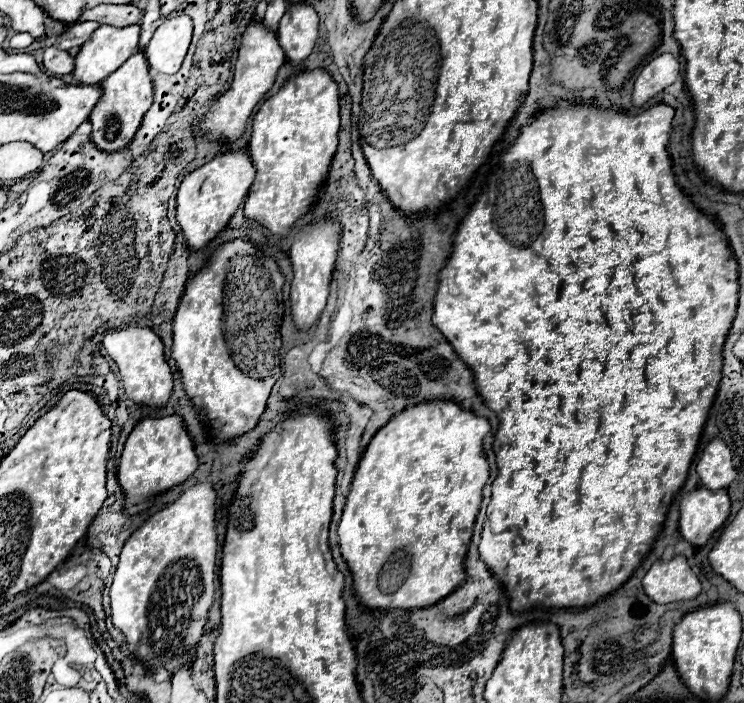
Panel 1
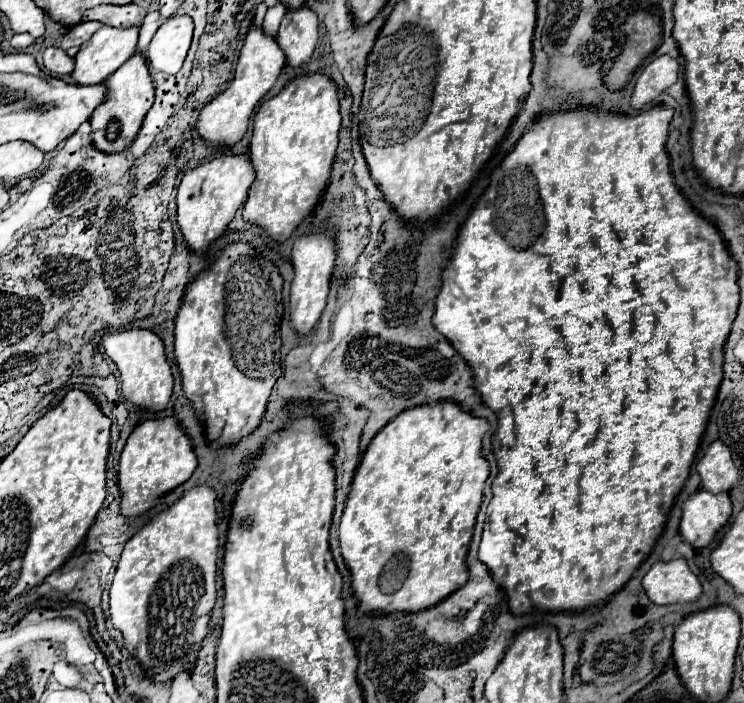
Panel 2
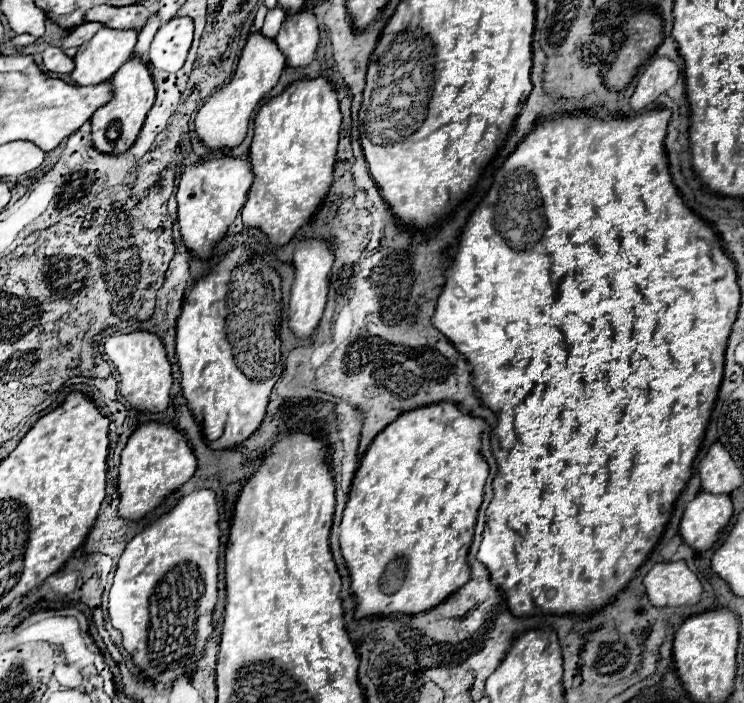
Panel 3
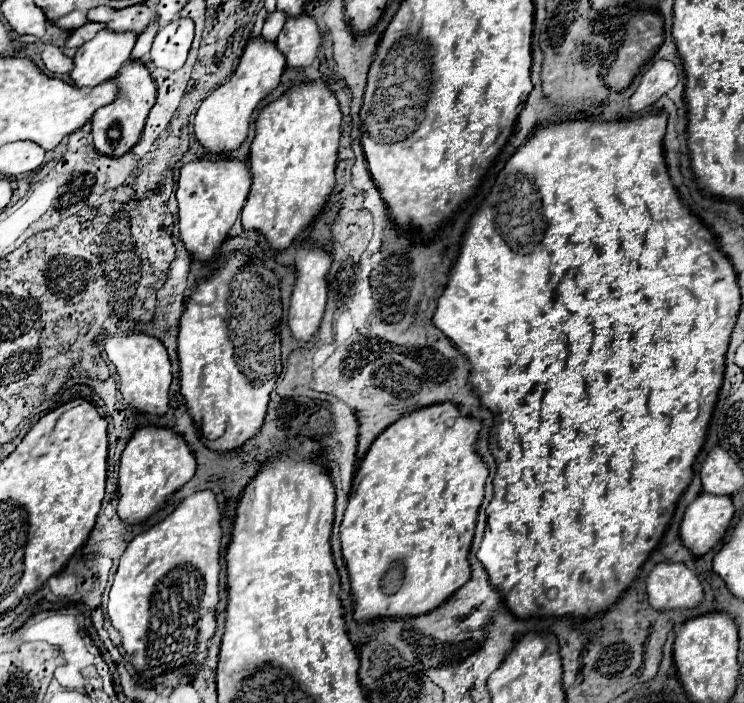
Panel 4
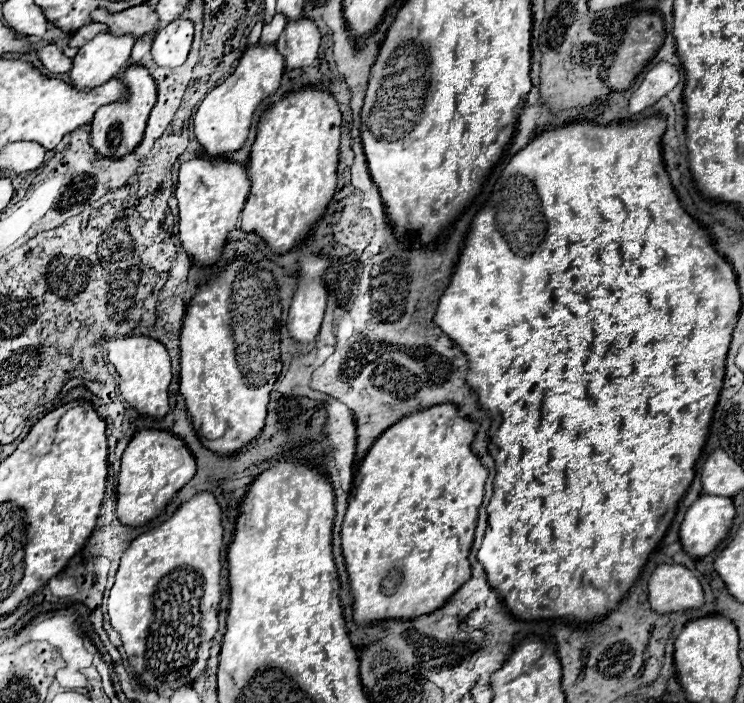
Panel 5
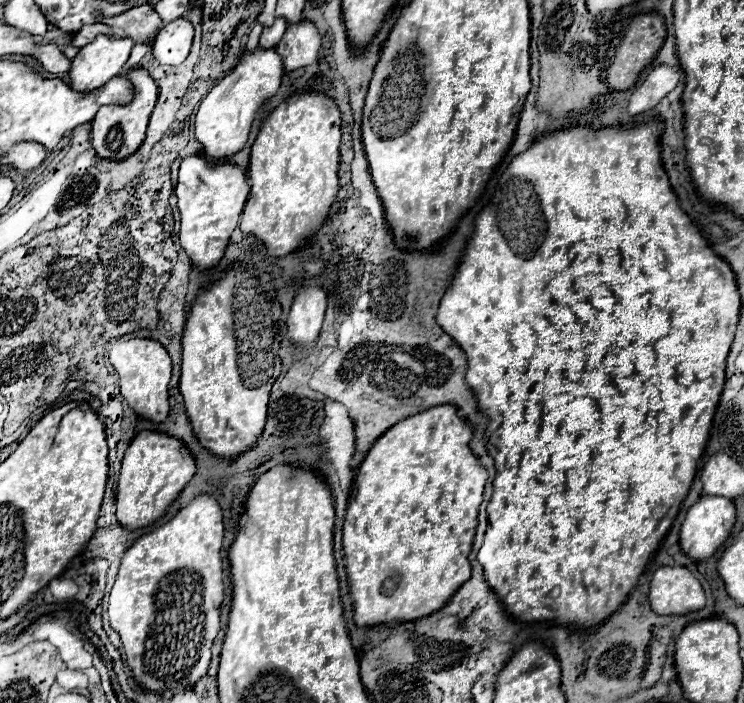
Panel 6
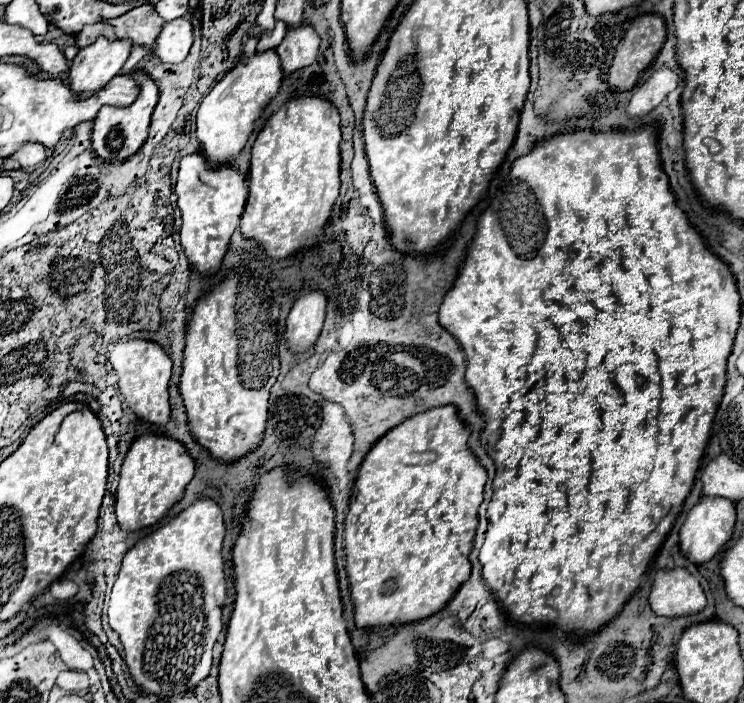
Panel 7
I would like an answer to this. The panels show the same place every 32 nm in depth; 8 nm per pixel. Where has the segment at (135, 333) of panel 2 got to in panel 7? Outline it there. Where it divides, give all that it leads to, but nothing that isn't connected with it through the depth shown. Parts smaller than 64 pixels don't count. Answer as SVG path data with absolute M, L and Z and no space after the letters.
M120 340L110 344L108 360L118 374L120 392L130 406L130 410L146 422L152 424L166 424L170 418L170 404L168 404L168 382L172 372L172 360L166 350L148 340Z

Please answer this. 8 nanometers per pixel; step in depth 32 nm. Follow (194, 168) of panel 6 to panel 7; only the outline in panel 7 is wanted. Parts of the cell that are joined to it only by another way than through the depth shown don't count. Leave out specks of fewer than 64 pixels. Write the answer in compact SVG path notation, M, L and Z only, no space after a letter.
M200 154L182 156L180 176L176 184L178 208L182 210L180 242L190 260L190 266L200 274L214 274L228 250L230 236L238 228L240 214L244 212L244 202L248 198L248 180L240 170L230 165L207 169Z

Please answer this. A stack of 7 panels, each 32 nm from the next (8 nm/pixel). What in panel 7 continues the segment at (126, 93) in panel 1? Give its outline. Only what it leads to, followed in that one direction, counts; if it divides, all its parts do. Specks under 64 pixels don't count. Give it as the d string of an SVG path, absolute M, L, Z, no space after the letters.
M132 72L130 74L140 88L138 98L126 106L126 108L116 108L116 106L102 106L100 112L94 118L94 130L92 130L92 146L100 158L106 162L122 162L130 158L132 154L138 152L138 148L146 142L148 138L148 124L154 112L154 106L158 102L158 88L152 82L152 78L146 72Z

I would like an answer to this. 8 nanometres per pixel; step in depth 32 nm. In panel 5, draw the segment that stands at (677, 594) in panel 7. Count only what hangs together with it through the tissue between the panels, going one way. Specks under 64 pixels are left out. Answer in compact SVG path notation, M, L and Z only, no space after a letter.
M660 564L648 580L648 600L652 610L680 612L700 608L704 592L698 578L682 564Z

